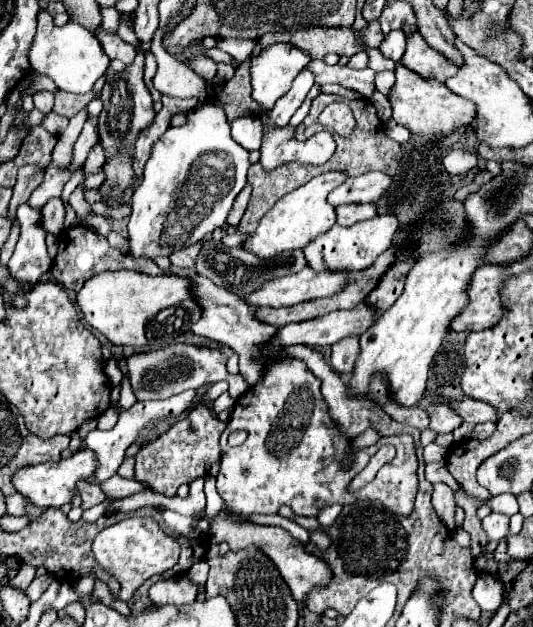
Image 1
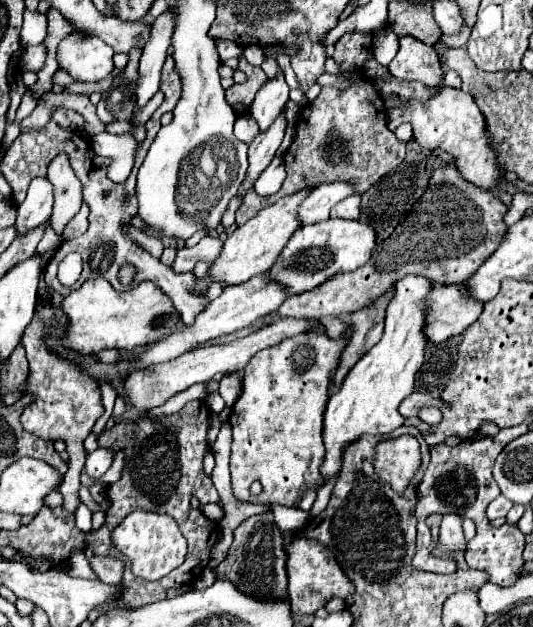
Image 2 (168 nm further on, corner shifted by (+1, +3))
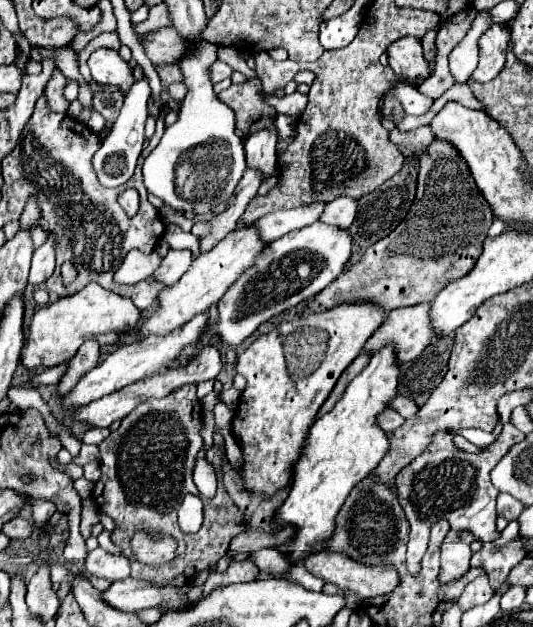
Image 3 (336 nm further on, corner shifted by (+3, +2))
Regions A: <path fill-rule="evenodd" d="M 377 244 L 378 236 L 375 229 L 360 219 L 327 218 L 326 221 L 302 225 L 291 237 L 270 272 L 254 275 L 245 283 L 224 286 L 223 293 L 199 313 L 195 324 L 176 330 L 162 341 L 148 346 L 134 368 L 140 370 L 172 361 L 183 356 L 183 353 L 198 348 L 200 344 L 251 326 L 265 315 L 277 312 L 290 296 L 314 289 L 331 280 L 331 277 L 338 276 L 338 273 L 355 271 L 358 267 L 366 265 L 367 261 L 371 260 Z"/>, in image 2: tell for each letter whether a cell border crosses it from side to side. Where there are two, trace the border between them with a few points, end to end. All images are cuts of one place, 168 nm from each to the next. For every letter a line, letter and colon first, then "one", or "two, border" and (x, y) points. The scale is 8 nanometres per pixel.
A: two, border (270, 272), (269, 274), (277, 279), (290, 295)

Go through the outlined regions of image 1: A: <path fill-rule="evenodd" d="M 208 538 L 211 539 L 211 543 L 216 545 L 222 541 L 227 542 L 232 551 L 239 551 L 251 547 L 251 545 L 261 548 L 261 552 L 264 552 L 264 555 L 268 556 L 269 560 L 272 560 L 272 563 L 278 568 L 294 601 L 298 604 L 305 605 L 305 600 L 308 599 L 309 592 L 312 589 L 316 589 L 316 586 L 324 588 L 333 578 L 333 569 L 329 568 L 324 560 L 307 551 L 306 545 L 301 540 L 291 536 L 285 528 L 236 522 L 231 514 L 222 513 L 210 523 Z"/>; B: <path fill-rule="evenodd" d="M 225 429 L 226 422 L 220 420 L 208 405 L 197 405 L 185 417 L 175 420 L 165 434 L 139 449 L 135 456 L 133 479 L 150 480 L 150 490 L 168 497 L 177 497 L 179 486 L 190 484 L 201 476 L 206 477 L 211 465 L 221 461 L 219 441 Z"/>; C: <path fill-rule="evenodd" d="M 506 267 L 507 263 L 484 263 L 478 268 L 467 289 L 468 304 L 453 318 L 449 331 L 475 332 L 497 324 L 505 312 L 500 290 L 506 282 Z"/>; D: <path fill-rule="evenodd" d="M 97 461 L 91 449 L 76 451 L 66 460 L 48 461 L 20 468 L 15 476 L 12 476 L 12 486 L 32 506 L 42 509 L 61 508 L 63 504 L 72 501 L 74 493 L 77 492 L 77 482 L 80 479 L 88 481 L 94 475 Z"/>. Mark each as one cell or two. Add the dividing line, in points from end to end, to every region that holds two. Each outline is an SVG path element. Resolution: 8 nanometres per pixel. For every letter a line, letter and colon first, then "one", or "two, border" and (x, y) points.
A: one
B: one
C: one
D: one

